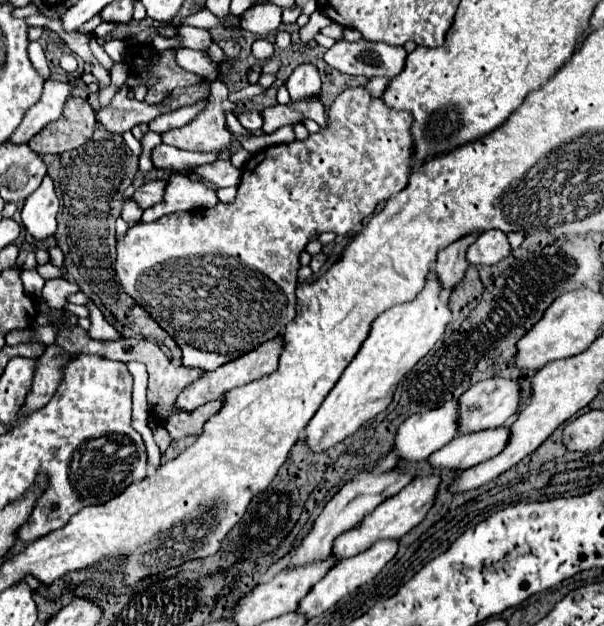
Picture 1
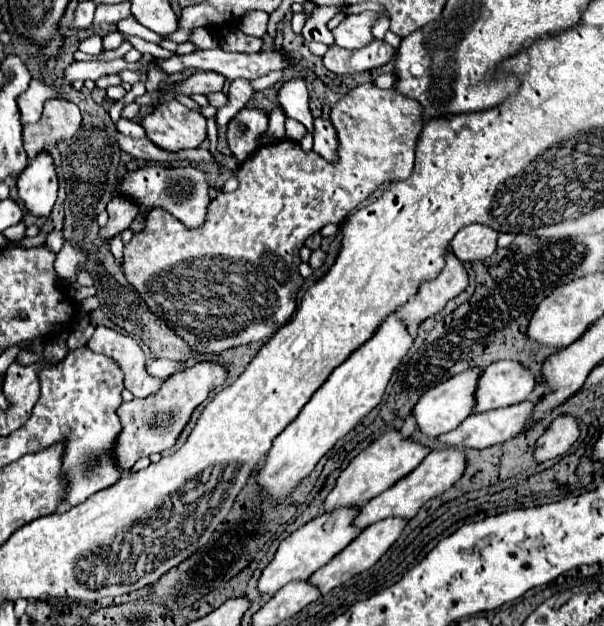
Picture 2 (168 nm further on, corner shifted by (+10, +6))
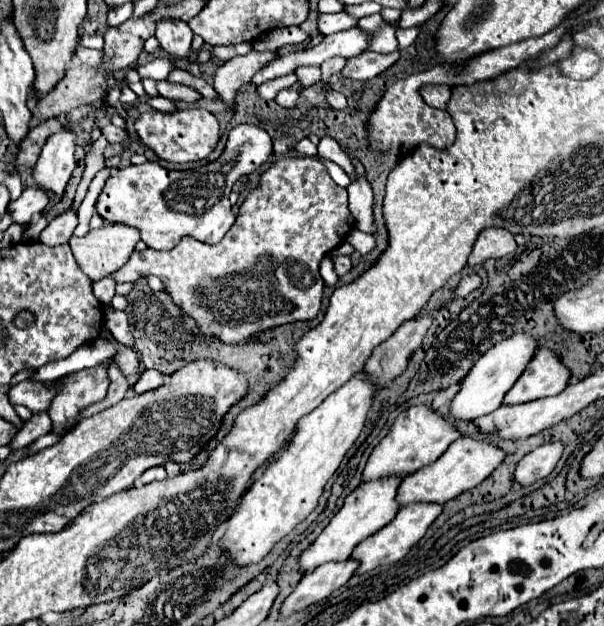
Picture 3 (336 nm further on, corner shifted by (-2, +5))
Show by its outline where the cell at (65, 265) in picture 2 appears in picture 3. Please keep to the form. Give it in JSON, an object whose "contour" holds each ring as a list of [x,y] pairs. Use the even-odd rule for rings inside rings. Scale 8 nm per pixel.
{"contour":[[[106,223],[100,229],[92,229],[86,237],[72,237],[72,253],[78,267],[95,282],[118,271],[132,255],[140,235],[126,225]]]}

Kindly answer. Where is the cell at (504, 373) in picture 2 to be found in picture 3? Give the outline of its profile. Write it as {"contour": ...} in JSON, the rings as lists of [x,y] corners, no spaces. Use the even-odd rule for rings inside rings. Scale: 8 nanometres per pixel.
{"contour":[[[542,347],[536,351],[534,359],[528,363],[526,371],[520,375],[514,387],[506,393],[504,403],[516,405],[540,397],[558,395],[560,391],[564,391],[568,381],[570,381],[570,369],[562,363],[562,359],[556,359],[554,351]]]}

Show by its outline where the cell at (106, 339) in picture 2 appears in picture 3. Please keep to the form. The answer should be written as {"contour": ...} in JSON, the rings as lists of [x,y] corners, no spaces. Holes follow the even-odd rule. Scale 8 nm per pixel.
{"contour":[[[116,343],[116,345],[120,349],[120,353],[114,357],[114,361],[120,365],[120,369],[124,371],[124,375],[134,381],[136,379],[134,377],[136,375],[136,367],[138,367],[138,355],[132,349],[128,349],[128,347],[120,345],[120,343]]]}

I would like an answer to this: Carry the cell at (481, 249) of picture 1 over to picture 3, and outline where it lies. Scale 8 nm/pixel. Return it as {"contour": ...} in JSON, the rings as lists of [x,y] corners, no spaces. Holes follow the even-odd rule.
{"contour":[[[488,227],[478,235],[472,253],[468,257],[468,265],[476,267],[490,257],[504,257],[514,249],[516,249],[516,241],[510,231],[502,227]]]}

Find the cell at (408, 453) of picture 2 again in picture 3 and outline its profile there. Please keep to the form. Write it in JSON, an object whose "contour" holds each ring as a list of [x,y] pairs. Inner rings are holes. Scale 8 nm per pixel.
{"contour":[[[412,405],[396,417],[388,435],[370,453],[364,469],[364,481],[390,475],[410,475],[420,467],[434,463],[460,435],[462,433],[458,431],[458,427],[446,417],[438,415],[430,405]]]}

